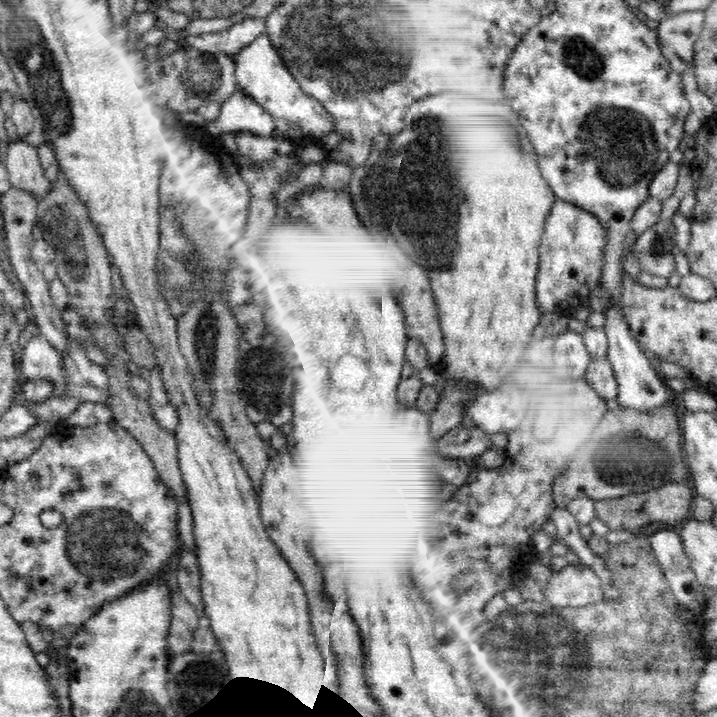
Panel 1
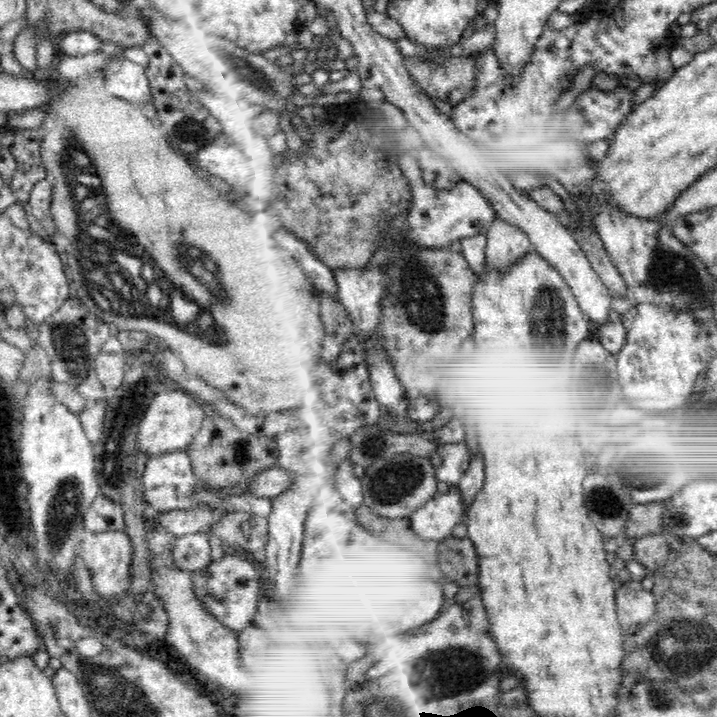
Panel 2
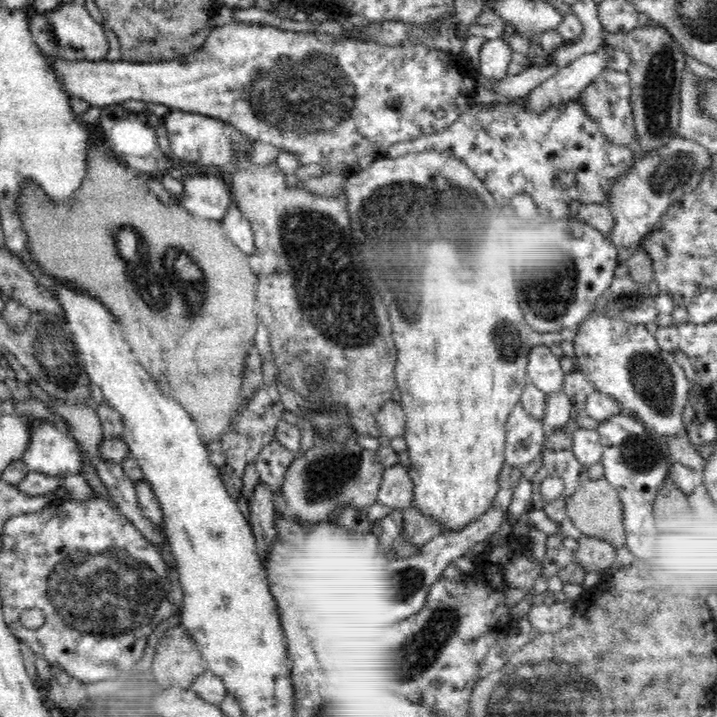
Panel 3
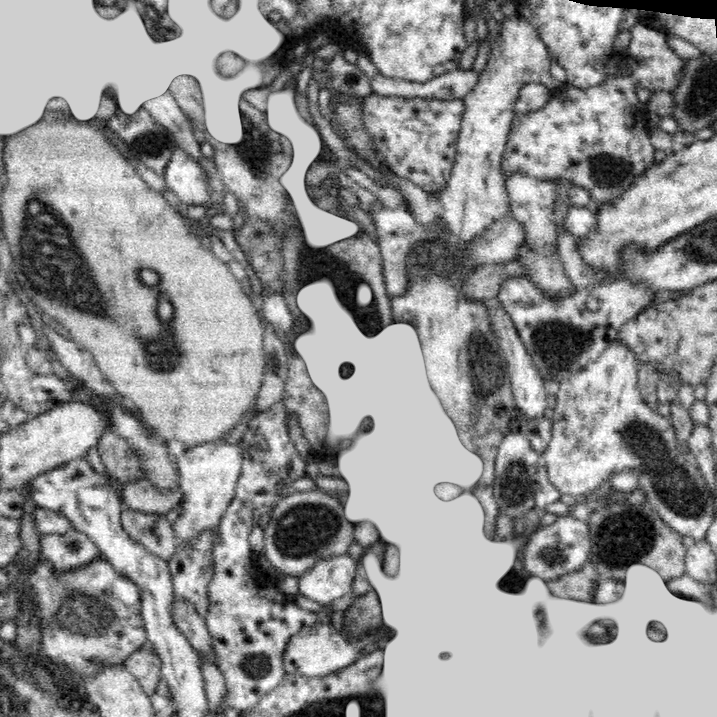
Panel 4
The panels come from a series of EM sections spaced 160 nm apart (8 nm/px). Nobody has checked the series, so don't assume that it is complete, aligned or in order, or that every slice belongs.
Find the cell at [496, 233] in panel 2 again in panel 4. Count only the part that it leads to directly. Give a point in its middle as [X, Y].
[485, 284]

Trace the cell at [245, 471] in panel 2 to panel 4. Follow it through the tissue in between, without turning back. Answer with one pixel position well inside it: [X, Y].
[120, 460]

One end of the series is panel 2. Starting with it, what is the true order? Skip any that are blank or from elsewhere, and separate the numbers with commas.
2, 4, 3, 1

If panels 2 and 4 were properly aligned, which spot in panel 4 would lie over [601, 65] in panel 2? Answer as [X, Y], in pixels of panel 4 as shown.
[568, 156]

